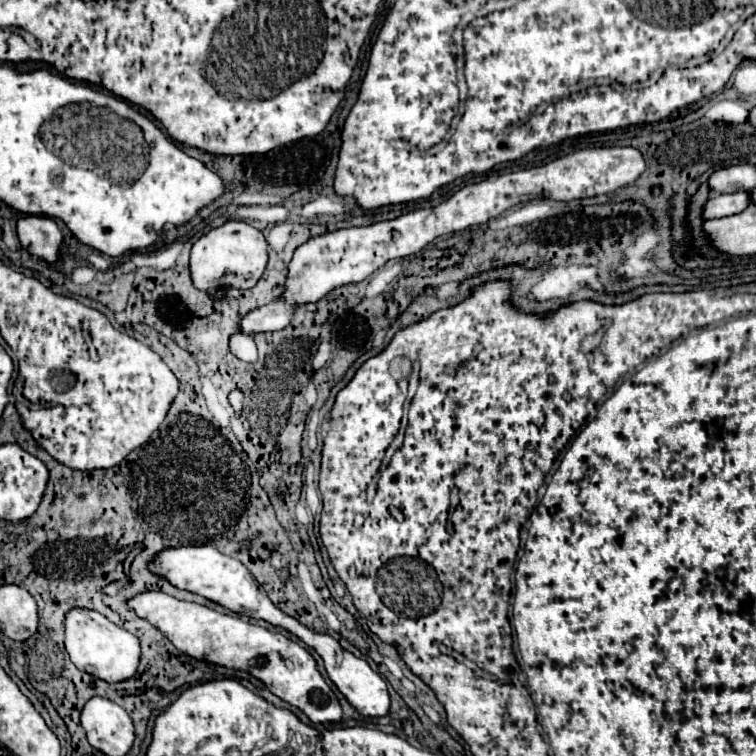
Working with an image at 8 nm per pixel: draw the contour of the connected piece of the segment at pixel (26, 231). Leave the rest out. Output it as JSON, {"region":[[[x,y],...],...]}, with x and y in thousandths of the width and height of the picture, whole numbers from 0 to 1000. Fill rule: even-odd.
{"region":[[[34,287],[24,292],[24,313],[32,329],[45,335],[48,340],[77,348],[82,306],[63,287]]]}

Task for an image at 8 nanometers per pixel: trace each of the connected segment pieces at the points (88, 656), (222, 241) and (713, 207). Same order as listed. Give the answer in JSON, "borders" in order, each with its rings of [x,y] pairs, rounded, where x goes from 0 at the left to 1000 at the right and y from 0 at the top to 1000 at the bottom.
{"borders":[[[[93,806],[85,813],[85,853],[93,874],[124,896],[132,896],[143,903],[172,898],[180,890],[185,872],[185,853],[175,837],[151,827],[138,813],[119,806]]],[[[299,292],[294,300],[275,306],[254,324],[251,358],[257,380],[267,385],[331,382],[347,366],[352,345],[354,345],[354,321],[349,311],[323,292]]],[[[989,253],[976,255],[942,255],[934,274],[931,274],[931,290],[947,290],[947,287],[963,287],[984,279],[987,274],[997,271],[995,258]]]]}

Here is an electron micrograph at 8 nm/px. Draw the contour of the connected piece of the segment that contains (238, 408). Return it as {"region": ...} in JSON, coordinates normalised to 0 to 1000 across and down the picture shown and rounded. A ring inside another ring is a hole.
{"region":[[[307,515],[307,517],[302,520],[302,533],[307,536],[312,552],[317,552],[317,546],[320,546],[320,536],[323,536],[323,520],[320,520],[317,515]]]}

